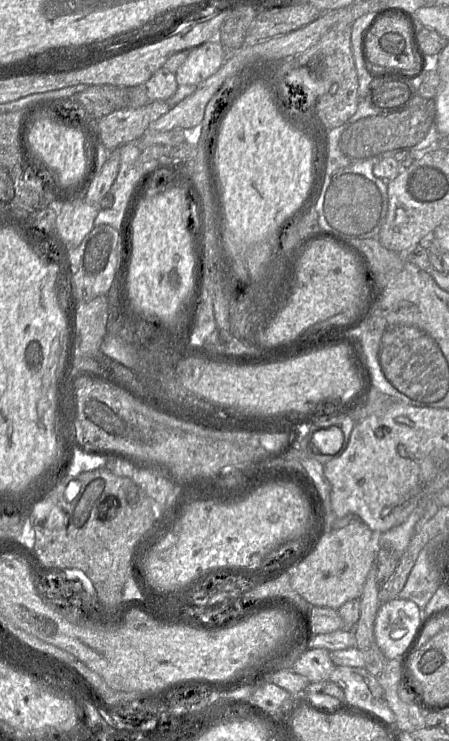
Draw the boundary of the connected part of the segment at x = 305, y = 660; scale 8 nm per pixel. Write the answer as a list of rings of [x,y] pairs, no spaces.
[[[308,648],[295,660],[292,670],[306,677],[310,682],[322,682],[330,678],[335,667],[329,650]]]

